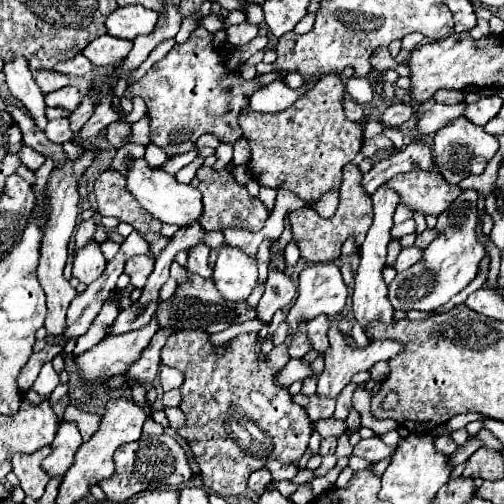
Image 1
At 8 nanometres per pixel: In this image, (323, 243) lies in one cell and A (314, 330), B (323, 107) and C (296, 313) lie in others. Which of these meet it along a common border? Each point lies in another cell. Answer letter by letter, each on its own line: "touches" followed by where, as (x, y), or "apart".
A: apart
B: touches (342, 171)
C: touches (324, 262)

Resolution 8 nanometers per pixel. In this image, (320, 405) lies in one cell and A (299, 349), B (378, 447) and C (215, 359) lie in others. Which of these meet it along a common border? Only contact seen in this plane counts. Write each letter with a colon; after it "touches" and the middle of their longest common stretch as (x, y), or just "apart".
A: apart
B: apart
C: touches (304, 408)

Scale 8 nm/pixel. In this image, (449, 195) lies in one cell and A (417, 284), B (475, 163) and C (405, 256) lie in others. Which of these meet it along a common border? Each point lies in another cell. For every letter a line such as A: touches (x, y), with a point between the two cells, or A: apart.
A: touches (452, 204)
B: touches (445, 179)
C: apart

